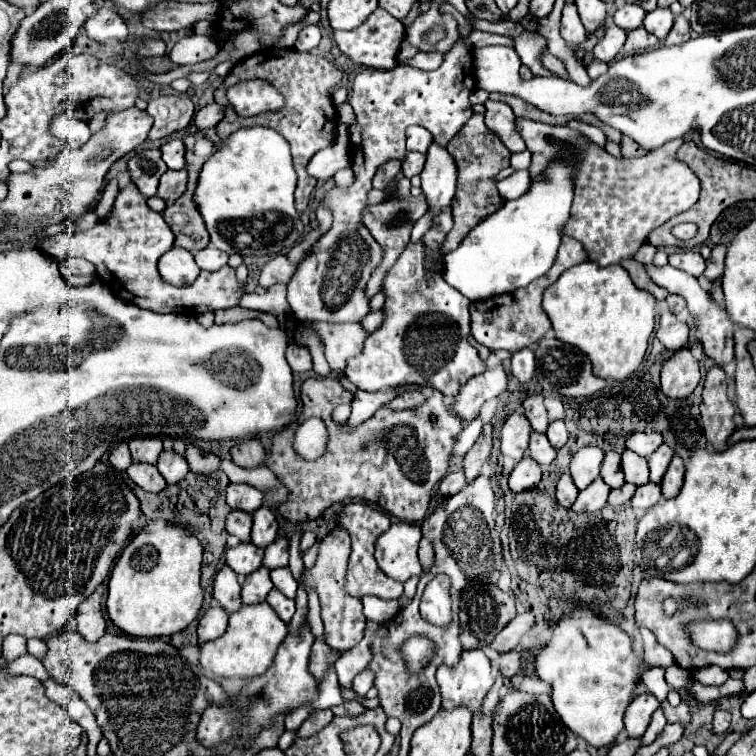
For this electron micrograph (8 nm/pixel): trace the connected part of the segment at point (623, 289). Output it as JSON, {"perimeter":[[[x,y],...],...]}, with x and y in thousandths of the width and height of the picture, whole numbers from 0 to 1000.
{"perimeter":[[[783,345],[759,351],[720,385],[717,406],[730,425],[735,446],[762,456],[780,472],[788,499],[823,504],[849,480],[865,435],[868,396],[857,385],[847,385],[825,353],[791,353]]]}

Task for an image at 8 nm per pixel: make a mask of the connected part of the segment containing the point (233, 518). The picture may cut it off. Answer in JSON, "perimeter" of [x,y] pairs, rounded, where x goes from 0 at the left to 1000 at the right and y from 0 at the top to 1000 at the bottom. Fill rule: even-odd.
{"perimeter":[[[304,676],[299,687],[299,702],[304,708],[312,708],[317,716],[328,718],[331,716],[331,700],[333,700],[333,681],[323,676]]]}

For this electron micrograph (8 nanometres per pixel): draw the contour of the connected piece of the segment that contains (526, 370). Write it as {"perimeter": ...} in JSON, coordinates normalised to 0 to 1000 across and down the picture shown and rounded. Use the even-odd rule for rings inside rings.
{"perimeter":[[[688,462],[677,470],[677,496],[688,504],[696,507],[704,501],[709,478],[706,478],[706,467],[701,462]]]}

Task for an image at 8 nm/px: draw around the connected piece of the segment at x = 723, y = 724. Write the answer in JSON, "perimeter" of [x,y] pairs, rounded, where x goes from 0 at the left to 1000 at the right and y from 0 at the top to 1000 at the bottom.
{"perimeter":[[[947,938],[944,940],[944,954],[942,954],[942,967],[944,970],[958,970],[963,962],[966,962],[966,943],[963,940],[958,940],[958,938]]]}

